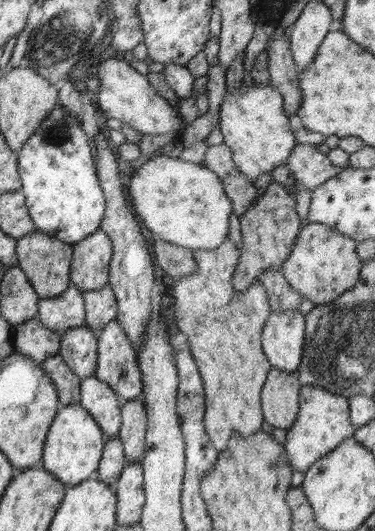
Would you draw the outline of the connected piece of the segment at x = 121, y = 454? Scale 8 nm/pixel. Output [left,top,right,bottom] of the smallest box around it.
[94,435,126,491]

